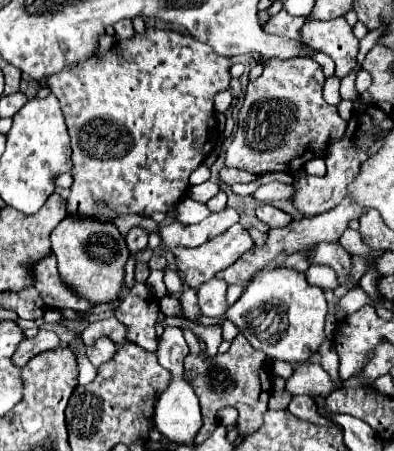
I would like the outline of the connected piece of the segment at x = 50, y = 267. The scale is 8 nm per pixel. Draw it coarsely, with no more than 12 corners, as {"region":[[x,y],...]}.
{"region":[[53,255],[39,261],[35,289],[47,307],[89,311],[91,305],[65,287]]}

